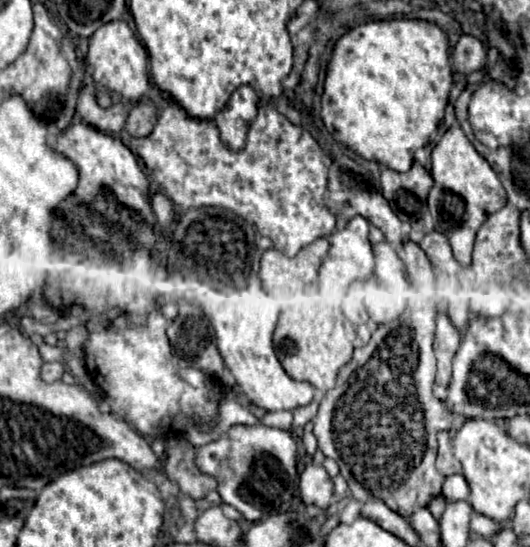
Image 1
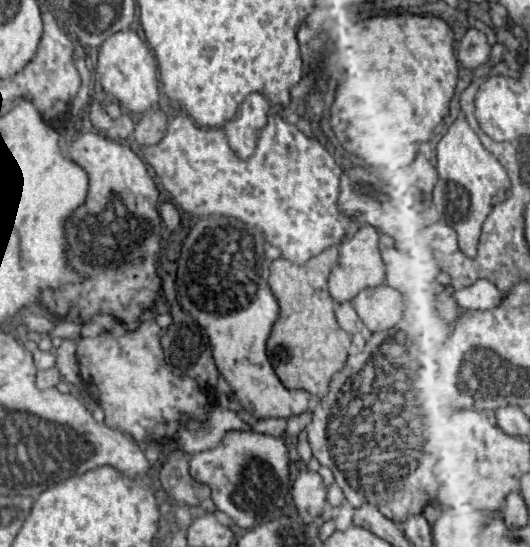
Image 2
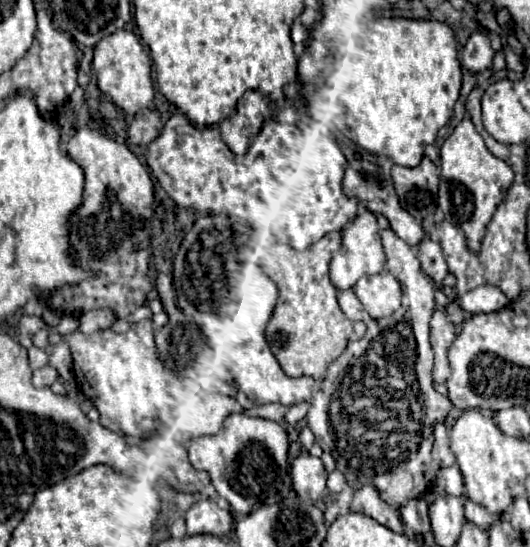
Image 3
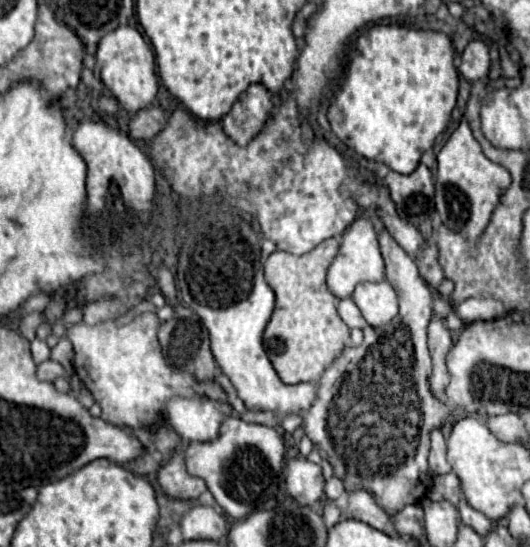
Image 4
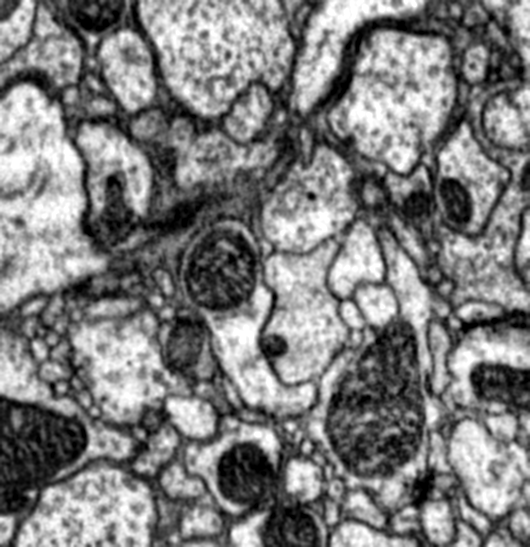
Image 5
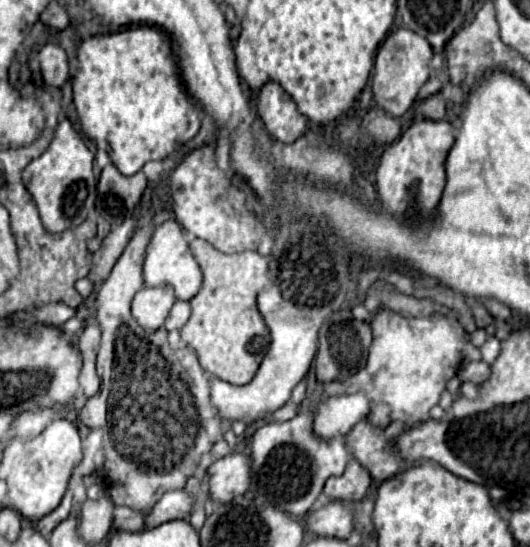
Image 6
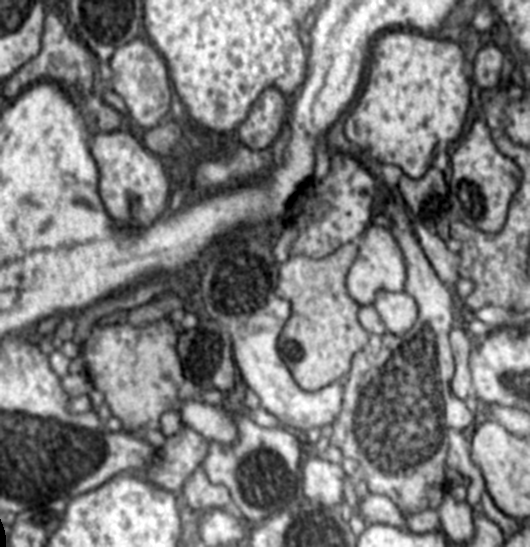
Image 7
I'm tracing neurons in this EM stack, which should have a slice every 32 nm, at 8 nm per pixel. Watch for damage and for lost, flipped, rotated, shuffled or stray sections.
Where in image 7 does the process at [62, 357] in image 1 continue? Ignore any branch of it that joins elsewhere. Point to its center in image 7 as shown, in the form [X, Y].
[60, 363]

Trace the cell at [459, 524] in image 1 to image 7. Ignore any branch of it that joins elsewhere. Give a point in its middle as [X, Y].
[455, 517]

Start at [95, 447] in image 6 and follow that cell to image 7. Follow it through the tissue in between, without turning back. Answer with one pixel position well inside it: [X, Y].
[459, 457]

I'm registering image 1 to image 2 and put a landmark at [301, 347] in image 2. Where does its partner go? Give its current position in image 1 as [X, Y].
[307, 340]

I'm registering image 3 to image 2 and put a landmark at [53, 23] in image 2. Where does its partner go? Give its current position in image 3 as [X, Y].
[48, 21]

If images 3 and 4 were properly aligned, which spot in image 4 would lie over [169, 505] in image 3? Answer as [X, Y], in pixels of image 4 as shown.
[167, 512]

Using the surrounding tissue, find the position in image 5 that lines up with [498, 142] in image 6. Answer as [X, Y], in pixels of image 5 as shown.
[31, 142]

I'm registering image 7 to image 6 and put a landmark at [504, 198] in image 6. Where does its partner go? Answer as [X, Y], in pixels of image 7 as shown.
[41, 211]

